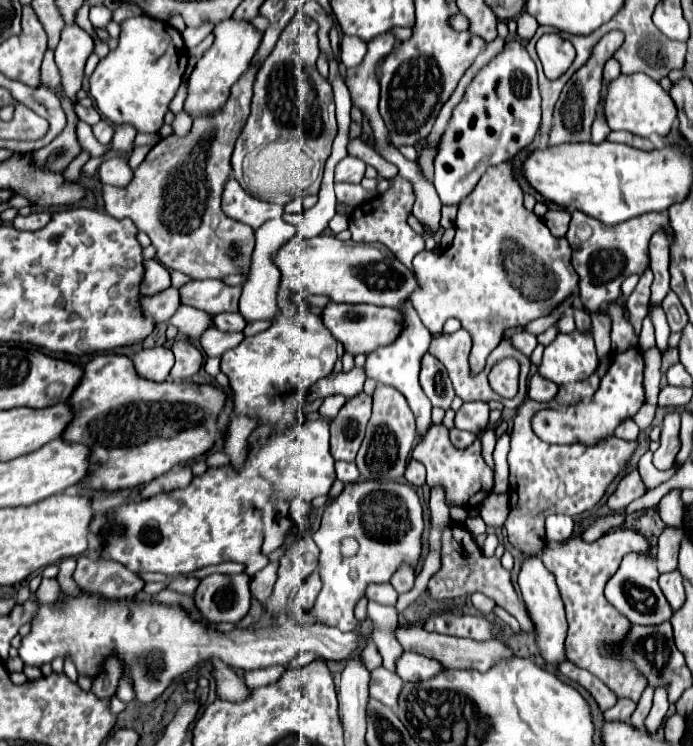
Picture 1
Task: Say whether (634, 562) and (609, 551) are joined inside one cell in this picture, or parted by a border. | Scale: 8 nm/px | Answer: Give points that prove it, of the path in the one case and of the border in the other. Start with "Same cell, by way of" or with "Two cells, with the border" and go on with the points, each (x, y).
Two cells, with the border (625, 616), (619, 615), (616, 608), (604, 596), (605, 585), (612, 578), (613, 573), (616, 573), (622, 558), (626, 554), (650, 548)

